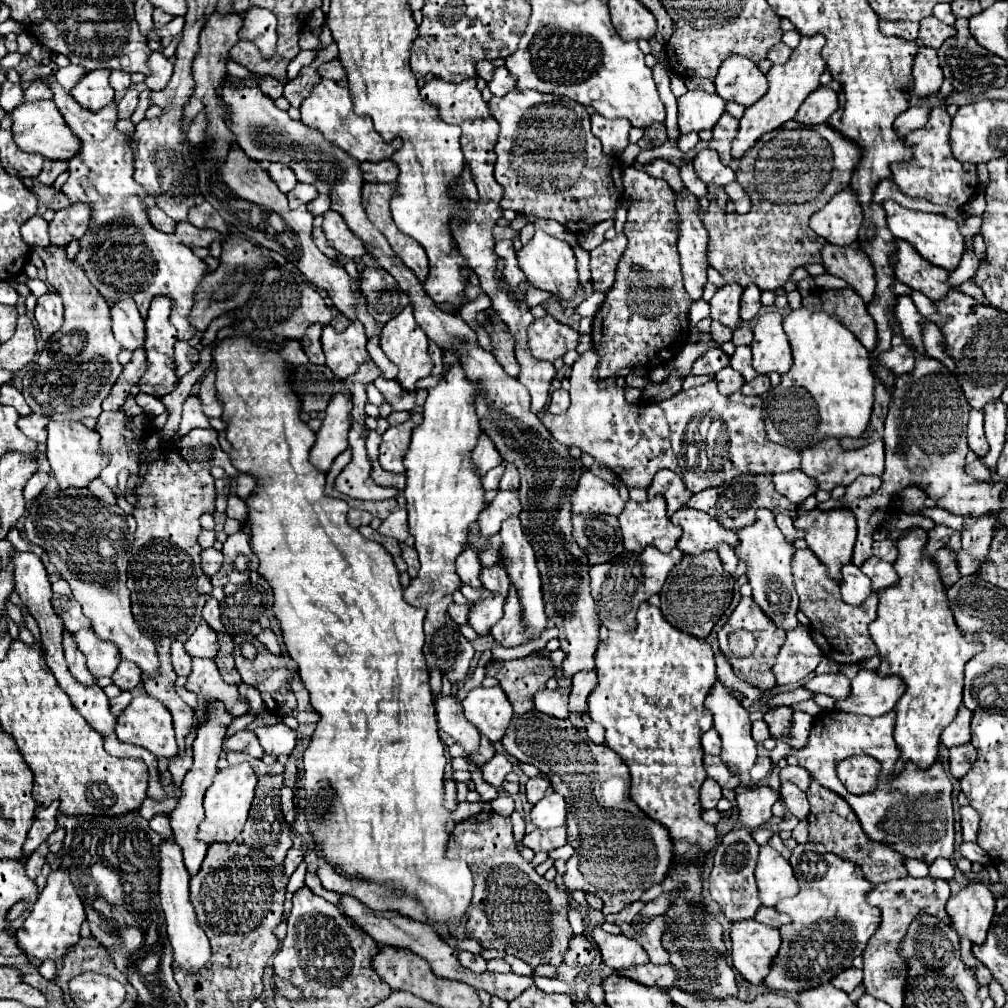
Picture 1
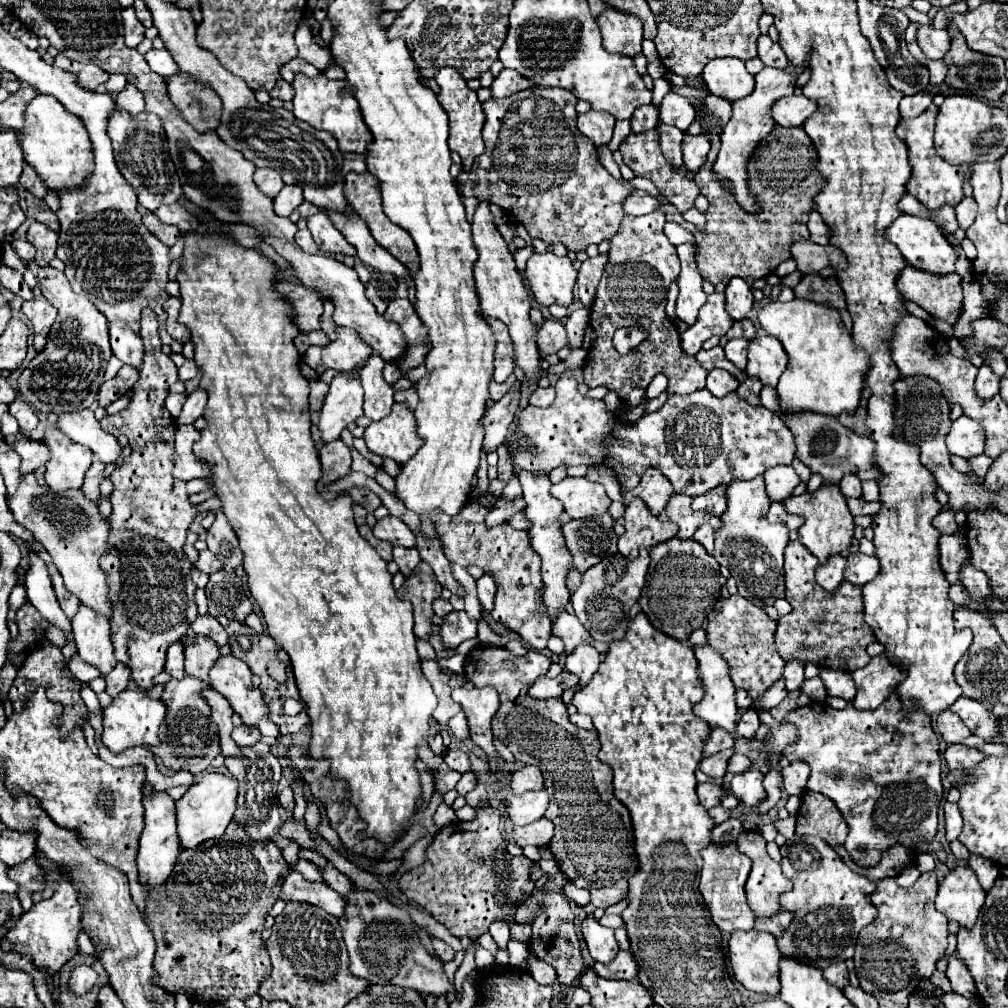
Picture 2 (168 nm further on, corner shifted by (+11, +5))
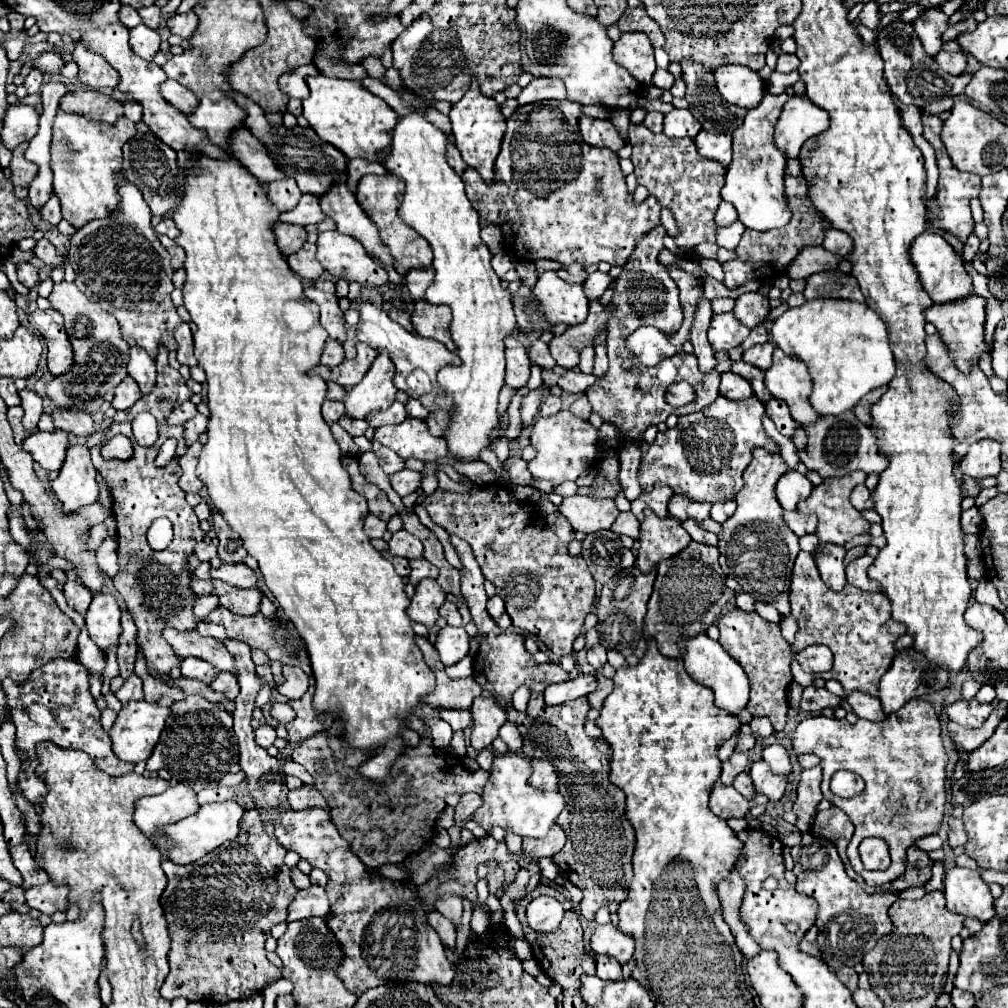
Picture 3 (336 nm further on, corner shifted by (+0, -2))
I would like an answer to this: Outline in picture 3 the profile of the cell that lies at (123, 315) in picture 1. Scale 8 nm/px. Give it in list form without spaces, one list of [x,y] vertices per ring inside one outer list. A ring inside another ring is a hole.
[[[132,346],[130,348],[130,362],[128,362],[128,374],[140,384],[142,394],[148,394],[156,382],[156,364],[154,358],[146,354],[146,350]]]

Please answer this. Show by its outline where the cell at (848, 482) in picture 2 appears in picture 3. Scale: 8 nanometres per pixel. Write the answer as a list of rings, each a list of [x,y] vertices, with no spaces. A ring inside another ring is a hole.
[[[862,484],[862,486],[856,486],[856,488],[852,490],[850,502],[852,502],[852,506],[856,506],[860,512],[862,512],[862,510],[868,510],[868,508],[872,508],[870,492],[868,492],[868,488],[866,488],[864,484]]]

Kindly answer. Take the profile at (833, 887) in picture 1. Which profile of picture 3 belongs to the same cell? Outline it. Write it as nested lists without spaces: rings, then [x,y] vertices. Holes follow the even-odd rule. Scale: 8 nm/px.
[[[804,840],[800,846],[792,848],[794,858],[794,874],[796,874],[796,890],[812,896],[818,902],[816,926],[818,926],[818,944],[822,952],[822,960],[830,970],[838,970],[842,966],[856,966],[862,962],[862,956],[886,934],[892,932],[892,922],[888,918],[888,908],[898,898],[892,892],[868,894],[854,882],[836,852],[836,846],[828,840]]]

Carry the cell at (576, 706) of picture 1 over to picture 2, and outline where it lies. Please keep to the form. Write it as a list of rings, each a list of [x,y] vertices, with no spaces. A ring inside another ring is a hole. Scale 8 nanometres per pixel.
[[[583,643],[567,655],[567,665],[565,667],[579,677],[581,685],[587,685],[591,681],[593,673],[597,671],[599,663],[601,663],[601,655],[597,653],[597,649],[591,647],[589,643]]]

